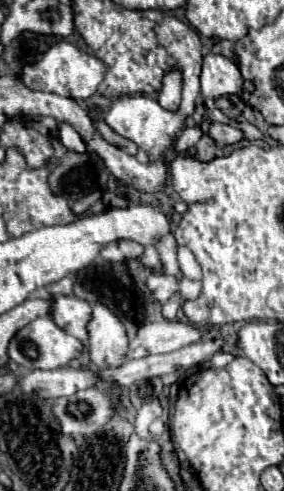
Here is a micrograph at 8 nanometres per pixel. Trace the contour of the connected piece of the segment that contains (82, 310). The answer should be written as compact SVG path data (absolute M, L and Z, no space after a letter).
M51 295L53 321L73 337L87 345L87 323L91 319L91 305L79 297Z

